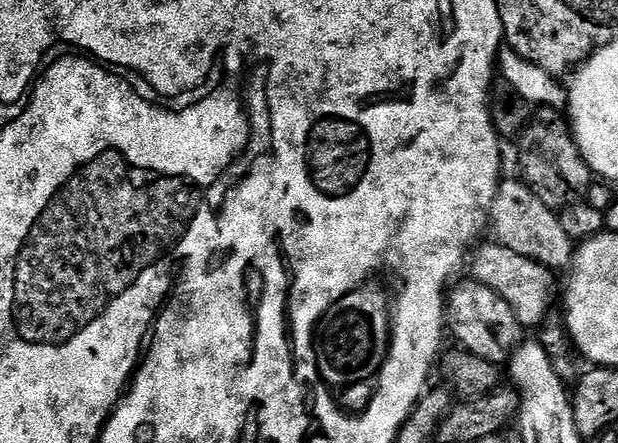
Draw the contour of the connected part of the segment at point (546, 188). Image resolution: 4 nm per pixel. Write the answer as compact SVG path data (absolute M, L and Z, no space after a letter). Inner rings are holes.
M539 108L524 125L519 140L519 162L523 165L522 181L534 192L550 210L560 211L574 202L582 202L587 197L587 189L593 183L589 164L581 156L579 145L571 133L568 119L560 111Z

